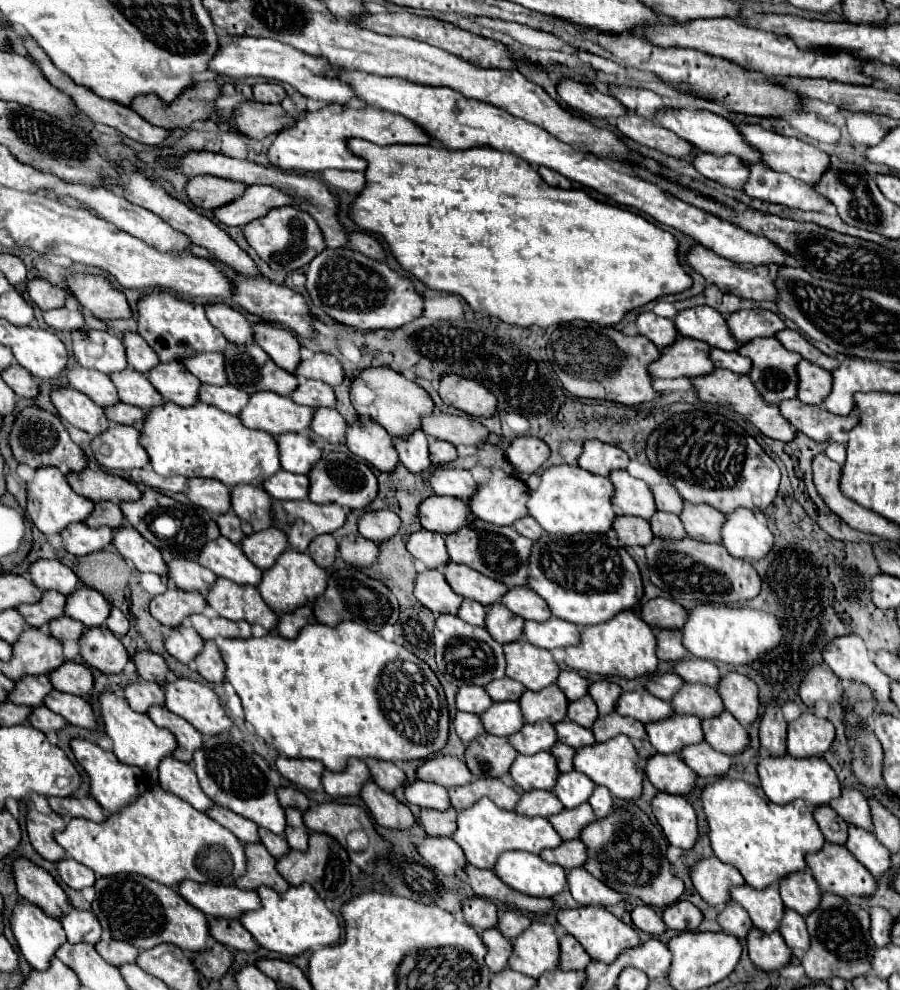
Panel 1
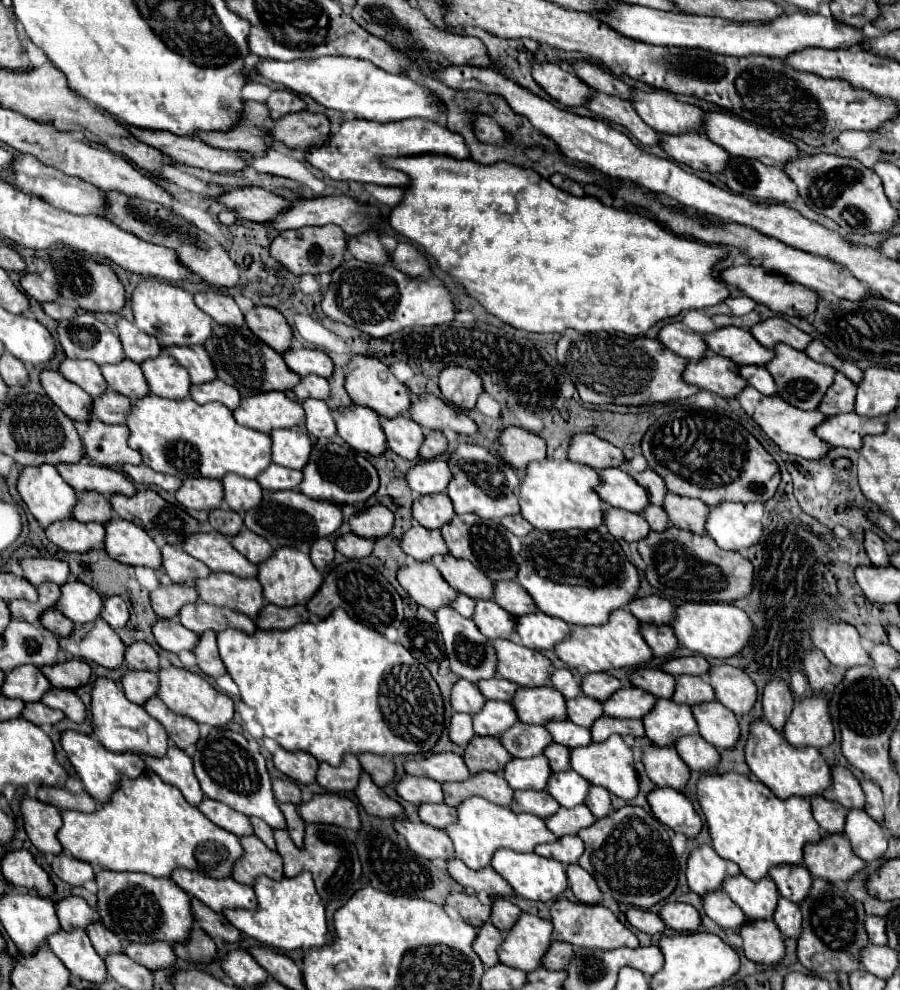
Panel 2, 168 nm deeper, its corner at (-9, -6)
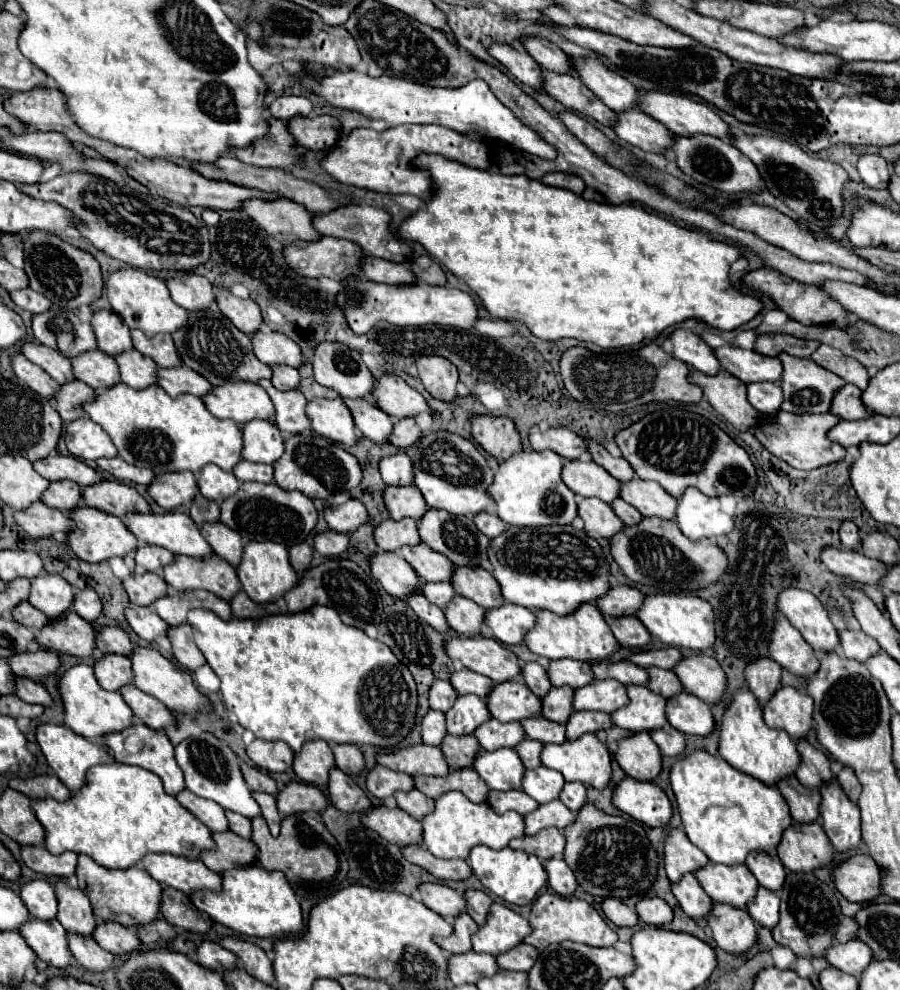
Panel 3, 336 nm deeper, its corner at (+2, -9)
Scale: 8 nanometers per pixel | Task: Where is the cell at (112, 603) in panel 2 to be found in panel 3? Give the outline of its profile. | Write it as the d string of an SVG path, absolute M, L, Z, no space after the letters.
M80 590L76 592L76 606L74 610L88 622L94 622L102 614L102 602L94 590Z

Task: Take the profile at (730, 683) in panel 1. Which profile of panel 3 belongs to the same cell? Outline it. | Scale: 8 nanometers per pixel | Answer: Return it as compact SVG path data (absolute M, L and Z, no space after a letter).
M706 654L684 656L674 668L676 676L684 684L684 690L698 696L706 704L718 704L728 688L728 678L720 664Z

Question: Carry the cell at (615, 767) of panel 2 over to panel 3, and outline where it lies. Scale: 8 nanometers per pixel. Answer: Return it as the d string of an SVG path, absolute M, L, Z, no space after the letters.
M584 734L580 740L568 740L564 744L544 744L542 764L562 772L566 782L582 782L596 790L604 790L612 778L612 756L594 734Z

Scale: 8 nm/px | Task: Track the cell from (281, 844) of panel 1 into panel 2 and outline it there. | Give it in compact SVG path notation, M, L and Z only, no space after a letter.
M251 817L251 825L253 825L253 833L255 833L269 849L275 849L273 829L271 829L263 819L255 819L255 817Z

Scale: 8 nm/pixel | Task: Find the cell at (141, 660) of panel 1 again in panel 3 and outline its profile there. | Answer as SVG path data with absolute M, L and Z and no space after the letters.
M102 628L98 632L98 650L102 654L120 654L120 656L130 656L134 644L130 642L128 634L122 628Z

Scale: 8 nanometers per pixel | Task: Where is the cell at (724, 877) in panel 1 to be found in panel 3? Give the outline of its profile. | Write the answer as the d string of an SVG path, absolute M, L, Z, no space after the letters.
M680 828L670 830L664 846L664 868L670 882L680 882L684 874L694 874L708 862L710 860L704 856L704 852L700 852L700 848L696 848Z

